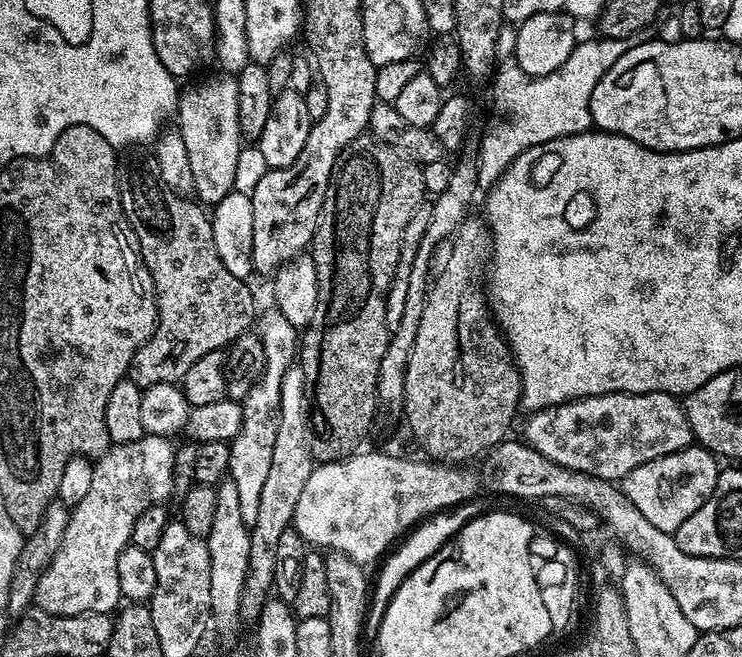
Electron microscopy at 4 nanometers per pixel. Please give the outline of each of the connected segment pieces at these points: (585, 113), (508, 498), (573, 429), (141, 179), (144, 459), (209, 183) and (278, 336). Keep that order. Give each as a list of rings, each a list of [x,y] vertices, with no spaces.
[[[600,38],[577,43],[566,62],[553,73],[542,77],[526,75],[515,62],[501,63],[491,77],[492,100],[504,117],[481,138],[478,143],[477,186],[487,190],[502,178],[502,174],[526,150],[554,138],[573,136],[593,127],[590,114],[590,98],[594,86],[602,82],[606,70],[626,54],[633,46],[631,39],[614,40]]]
[[[501,492],[494,493],[492,497],[488,494],[479,493],[463,501],[453,509],[447,509],[443,513],[433,513],[426,521],[418,524],[384,559],[377,580],[374,580],[372,588],[372,599],[369,601],[369,612],[365,617],[365,635],[375,637],[379,631],[381,620],[388,603],[392,600],[398,586],[405,581],[413,570],[417,568],[428,557],[432,557],[450,537],[454,536],[462,526],[473,518],[483,516],[490,511],[511,511],[515,507],[515,499],[509,494]]]
[[[615,392],[601,396],[587,396],[581,400],[571,400],[565,404],[543,408],[540,412],[531,413],[527,419],[522,440],[538,454],[544,455],[558,466],[613,482],[623,481],[625,474],[631,468],[662,458],[666,454],[681,452],[694,440],[683,403],[669,392],[646,394]]]
[[[151,159],[134,161],[132,169],[128,172],[128,176],[126,174],[120,176],[120,201],[124,207],[126,218],[132,227],[132,232],[136,236],[136,242],[140,245],[140,256],[144,259],[145,266],[150,270],[152,284],[156,288],[156,329],[152,331],[152,337],[134,354],[130,369],[130,378],[141,390],[158,383],[179,385],[184,379],[186,370],[190,370],[190,366],[198,358],[202,358],[202,354],[210,354],[211,352],[219,352],[227,349],[232,341],[237,340],[242,333],[249,331],[253,327],[254,321],[258,316],[258,311],[256,312],[256,300],[252,297],[251,290],[247,288],[249,285],[245,281],[234,278],[234,274],[230,274],[230,270],[226,270],[226,266],[222,266],[222,258],[218,258],[218,250],[214,250],[214,230],[212,229],[209,213],[195,199],[185,198],[176,192],[170,191],[161,182],[160,174],[156,171],[155,163]]]
[[[146,434],[134,442],[112,444],[108,451],[95,461],[90,478],[90,491],[87,492],[86,498],[82,498],[82,502],[75,504],[69,511],[64,541],[58,546],[52,561],[44,568],[44,573],[40,575],[36,587],[35,607],[50,614],[73,616],[87,612],[111,613],[121,603],[118,554],[122,554],[122,550],[128,547],[138,514],[142,514],[142,510],[146,510],[151,504],[164,504],[167,496],[173,495],[172,481],[177,475],[178,465],[177,449],[172,448],[171,443],[173,441],[169,437]]]
[[[230,74],[222,78],[208,78],[187,83],[176,102],[178,131],[182,134],[186,154],[189,155],[190,174],[193,175],[193,191],[206,206],[214,206],[235,189],[238,158],[242,137],[238,126],[238,84]]]
[[[269,310],[258,320],[260,341],[266,354],[264,372],[242,402],[242,424],[238,434],[230,441],[227,475],[238,490],[242,522],[251,526],[258,514],[258,501],[262,485],[266,483],[270,462],[274,462],[274,438],[278,438],[278,418],[282,410],[282,374],[293,367],[298,356],[298,329],[281,312]]]

